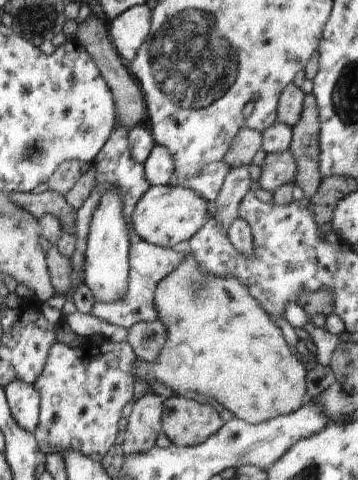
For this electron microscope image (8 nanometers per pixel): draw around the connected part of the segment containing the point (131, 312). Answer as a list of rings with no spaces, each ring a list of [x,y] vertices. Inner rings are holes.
[[[134,230],[130,234],[129,250],[129,292],[119,301],[95,302],[93,305],[93,316],[100,318],[103,322],[117,324],[123,328],[131,329],[138,322],[153,322],[158,319],[155,310],[154,292],[157,284],[170,272],[173,272],[179,262],[185,258],[183,248],[163,248],[143,240]]]

